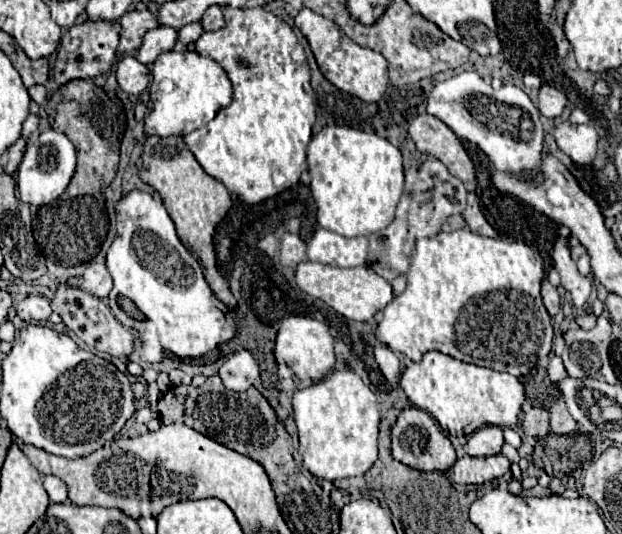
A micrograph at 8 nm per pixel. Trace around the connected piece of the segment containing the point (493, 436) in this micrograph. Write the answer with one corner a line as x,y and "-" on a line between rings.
486,425
486,427
476,429
470,435
470,439
466,443
466,451
468,451
468,455
474,455
474,457
496,455
496,453
500,453
502,443
504,443
502,429
496,425

